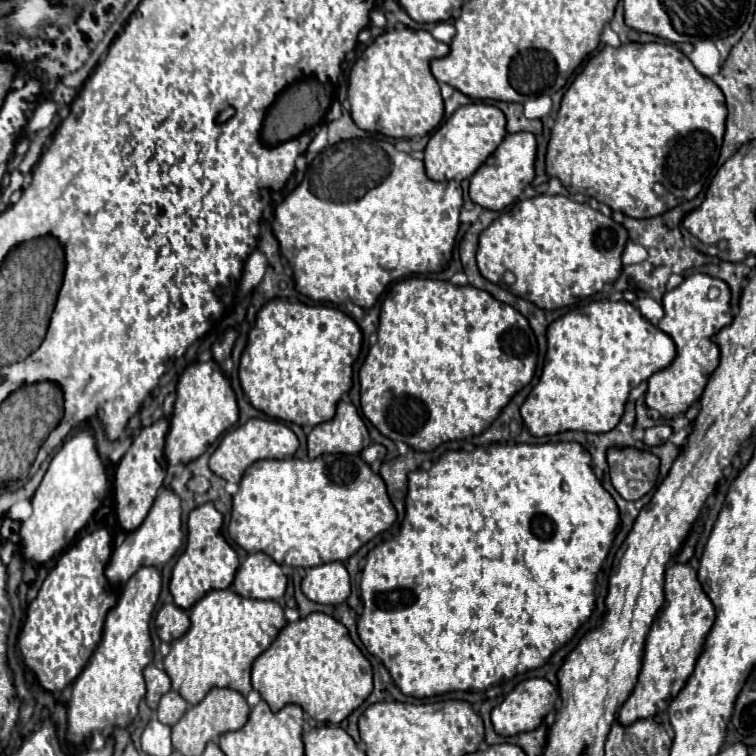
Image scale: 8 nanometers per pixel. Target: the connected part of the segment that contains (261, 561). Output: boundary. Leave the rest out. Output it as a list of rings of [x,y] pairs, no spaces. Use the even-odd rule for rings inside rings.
[[[265,552],[249,554],[245,562],[241,562],[233,582],[233,590],[237,594],[257,600],[279,600],[285,594],[285,588],[287,576]]]

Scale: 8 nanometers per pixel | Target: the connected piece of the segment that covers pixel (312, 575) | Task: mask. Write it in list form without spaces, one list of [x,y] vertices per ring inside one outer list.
[[[329,562],[305,570],[303,594],[319,604],[341,604],[351,594],[349,572],[343,562]]]

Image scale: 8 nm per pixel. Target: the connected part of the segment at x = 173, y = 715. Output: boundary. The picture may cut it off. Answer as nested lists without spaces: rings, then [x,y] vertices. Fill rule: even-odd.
[[[169,690],[161,702],[159,702],[159,708],[157,708],[157,718],[167,724],[167,726],[173,726],[179,722],[179,718],[183,716],[183,712],[187,710],[187,702],[183,700],[183,696],[175,690]]]

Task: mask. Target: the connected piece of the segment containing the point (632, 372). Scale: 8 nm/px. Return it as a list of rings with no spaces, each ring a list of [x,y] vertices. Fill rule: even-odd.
[[[625,300],[591,302],[549,326],[543,372],[523,402],[521,416],[535,437],[565,430],[609,432],[619,424],[631,388],[667,368],[675,354],[673,338],[645,320],[633,304]]]

